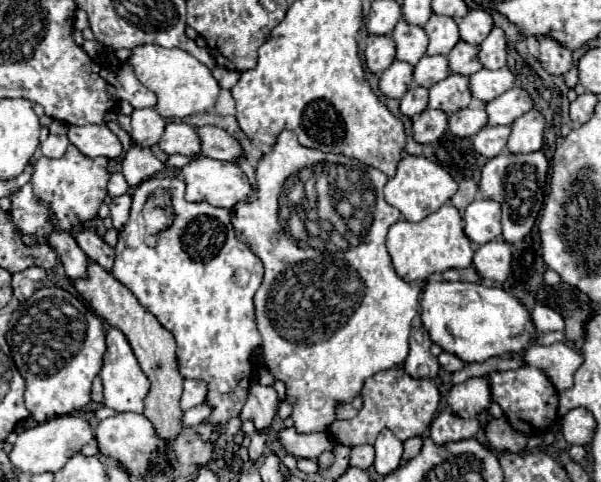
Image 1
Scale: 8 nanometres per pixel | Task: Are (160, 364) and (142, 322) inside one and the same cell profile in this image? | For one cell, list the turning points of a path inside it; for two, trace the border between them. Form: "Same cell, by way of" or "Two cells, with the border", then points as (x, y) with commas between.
Same cell, by way of (157, 341)

